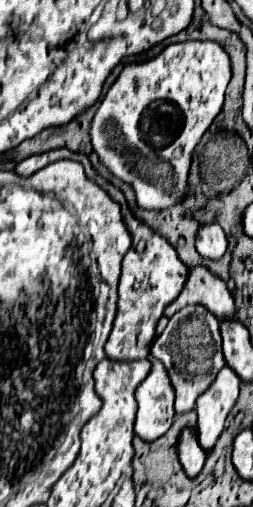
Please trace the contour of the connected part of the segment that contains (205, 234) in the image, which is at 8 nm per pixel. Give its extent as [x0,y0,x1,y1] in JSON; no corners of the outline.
[197,227,227,259]

